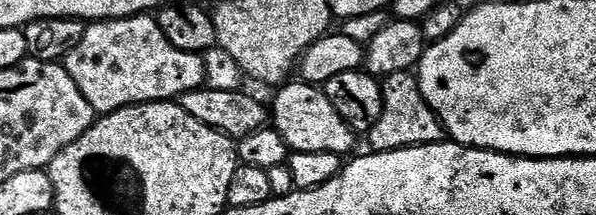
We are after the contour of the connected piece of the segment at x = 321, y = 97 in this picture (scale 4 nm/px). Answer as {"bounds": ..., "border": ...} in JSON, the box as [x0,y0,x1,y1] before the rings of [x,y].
{"bounds":[270,79,358,155],"border":[[[296,79],[277,88],[275,93],[276,98],[272,105],[270,103],[270,125],[278,135],[282,135],[282,139],[286,139],[291,152],[330,151],[341,155],[353,152],[351,149],[358,141],[357,134],[352,132],[351,127],[338,115],[338,111],[334,111],[334,105],[330,103],[330,99],[326,99],[323,88]]]}

